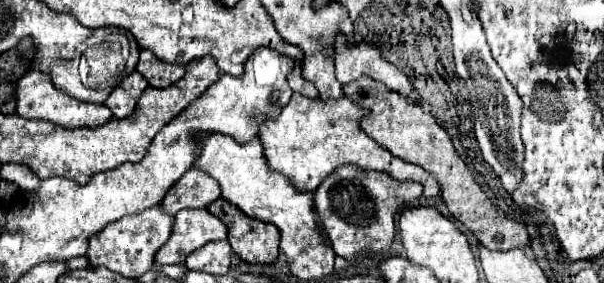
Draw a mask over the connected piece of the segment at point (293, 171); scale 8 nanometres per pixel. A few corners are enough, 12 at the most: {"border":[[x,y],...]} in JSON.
{"border":[[294,93],[260,129],[274,171],[314,191],[356,165],[400,183],[440,185],[360,129],[368,109],[350,97]]}

